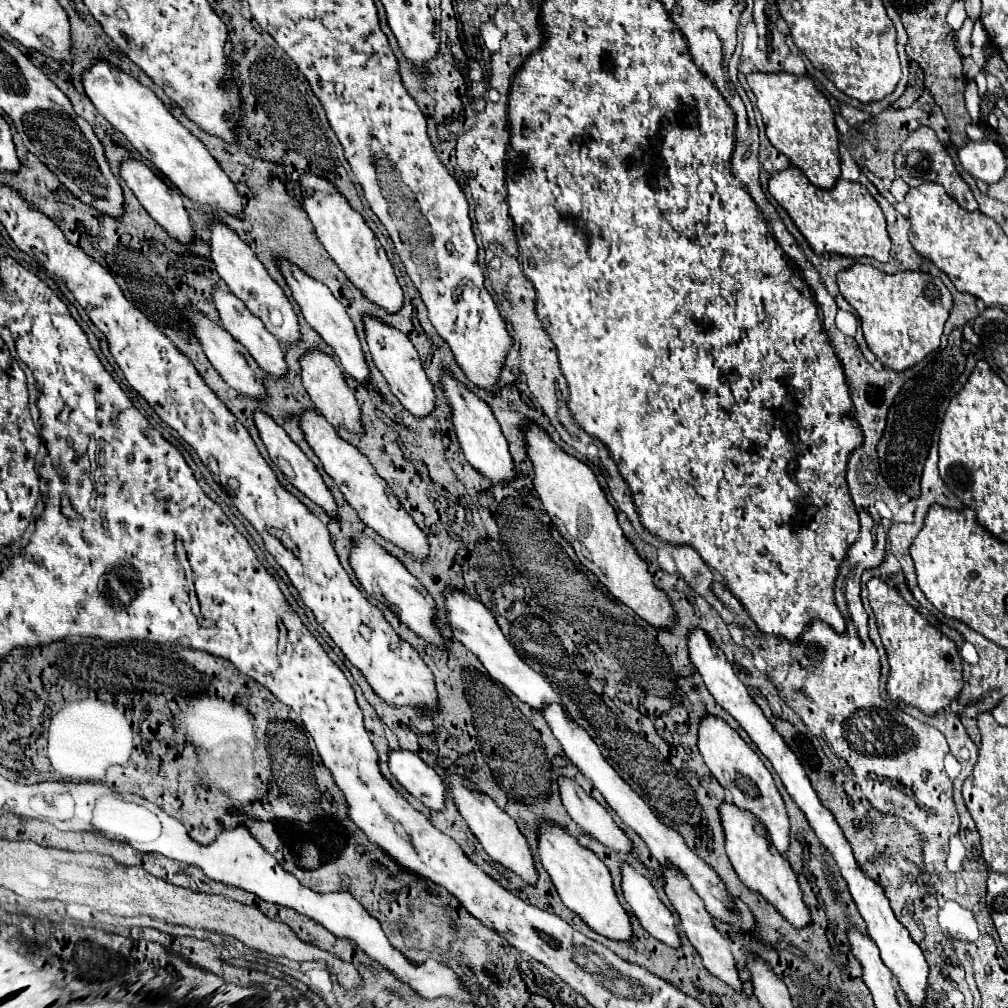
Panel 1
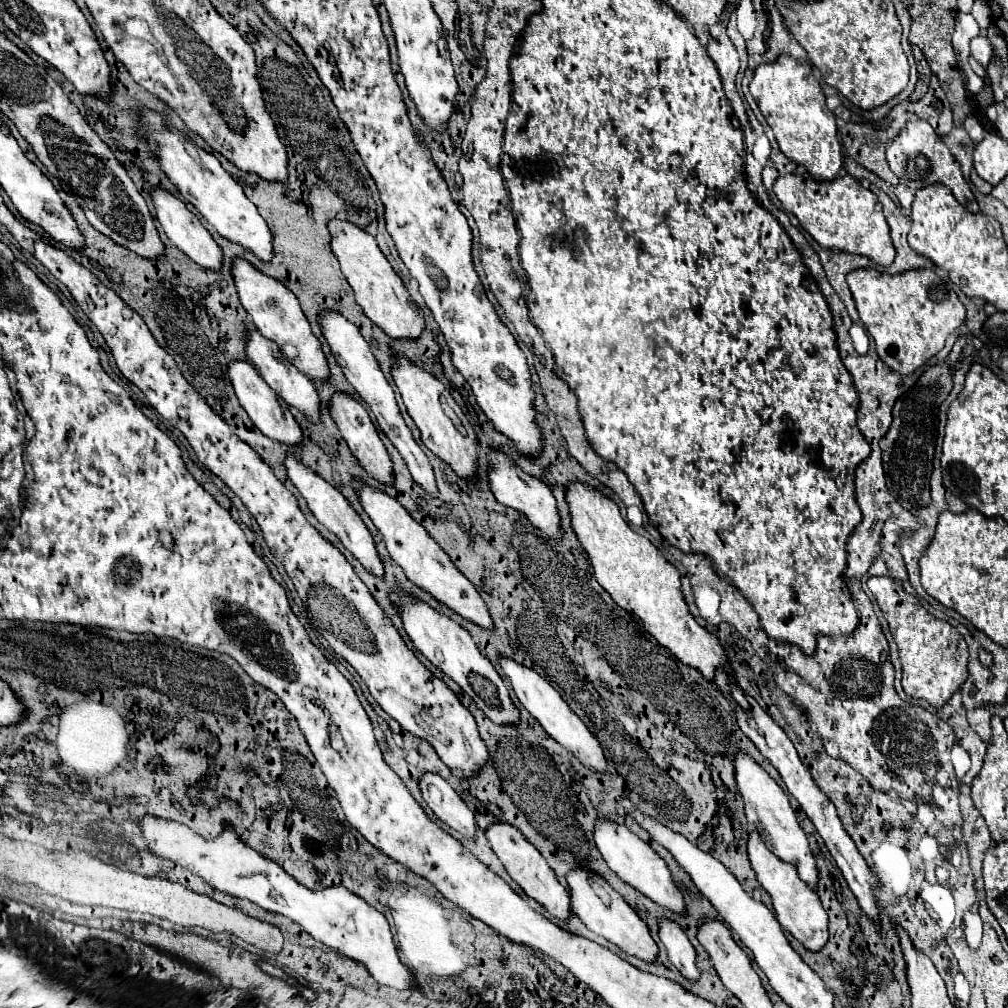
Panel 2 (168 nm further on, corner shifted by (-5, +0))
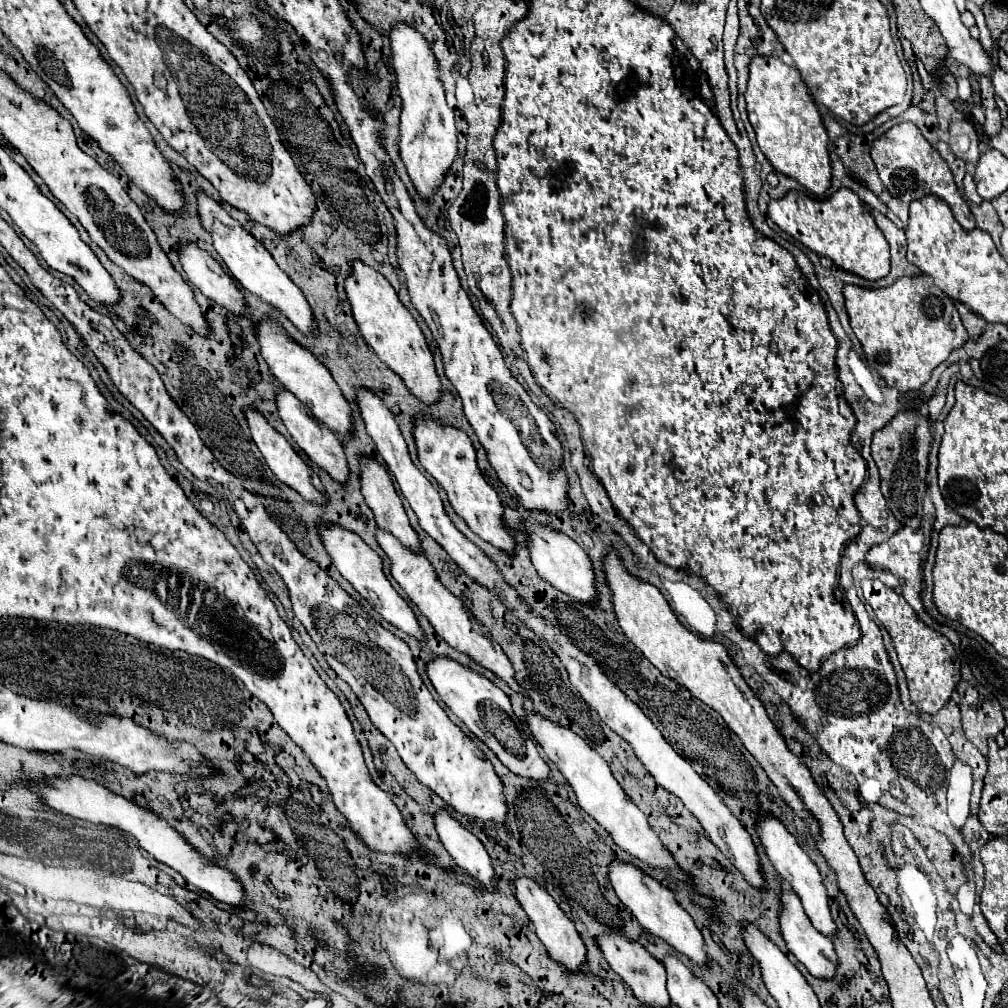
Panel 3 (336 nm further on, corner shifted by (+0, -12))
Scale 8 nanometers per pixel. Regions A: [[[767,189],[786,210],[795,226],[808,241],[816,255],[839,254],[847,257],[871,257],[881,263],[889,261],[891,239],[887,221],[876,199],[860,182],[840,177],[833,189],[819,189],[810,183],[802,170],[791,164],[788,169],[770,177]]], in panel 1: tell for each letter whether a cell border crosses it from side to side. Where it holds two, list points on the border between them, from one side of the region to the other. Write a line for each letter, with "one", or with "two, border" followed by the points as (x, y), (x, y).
A: one

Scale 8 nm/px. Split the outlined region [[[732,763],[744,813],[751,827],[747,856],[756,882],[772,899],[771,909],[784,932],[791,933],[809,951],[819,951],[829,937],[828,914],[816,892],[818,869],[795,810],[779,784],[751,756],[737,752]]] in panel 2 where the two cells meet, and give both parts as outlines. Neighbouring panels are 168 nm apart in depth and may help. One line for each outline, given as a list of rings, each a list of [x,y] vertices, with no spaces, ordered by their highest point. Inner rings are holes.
[[[743,751],[734,755],[732,763],[736,786],[742,794],[744,813],[751,829],[758,831],[758,835],[761,835],[761,839],[772,853],[782,861],[794,865],[799,878],[808,883],[811,889],[816,890],[818,869],[807,836],[798,823],[798,817],[788,796],[771,775]]]
[[[750,829],[747,841],[747,856],[756,882],[772,899],[772,910],[784,932],[791,933],[809,951],[819,951],[829,937],[828,914],[823,910],[816,890],[811,889],[799,875],[794,865],[782,861],[765,845],[758,831]]]

